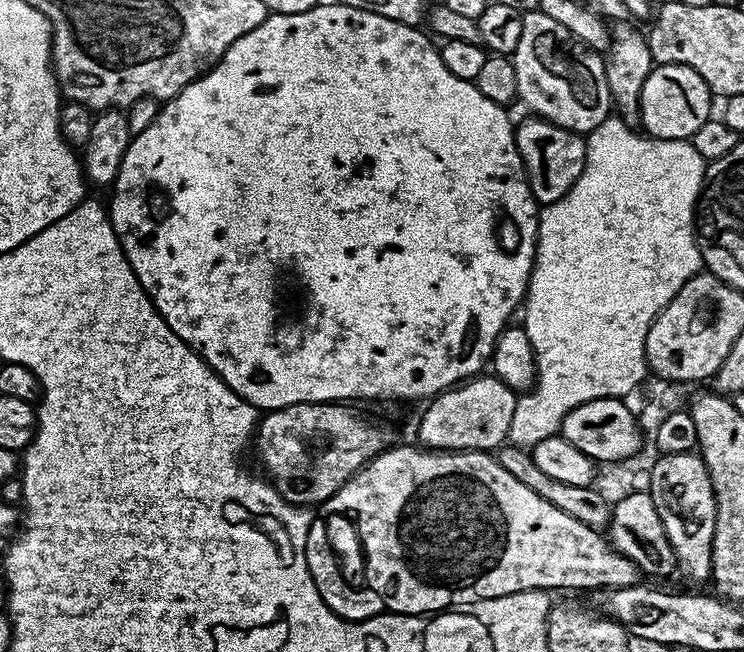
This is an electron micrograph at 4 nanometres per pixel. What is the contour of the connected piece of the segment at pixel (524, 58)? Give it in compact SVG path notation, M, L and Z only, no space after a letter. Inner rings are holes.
M541 10L524 12L522 38L518 38L518 46L510 59L514 66L514 74L518 74L519 103L524 103L531 115L541 116L551 124L557 124L571 132L587 134L602 126L602 122L608 119L613 111L612 95L606 82L606 70L601 53L593 51L583 41L577 40L570 30Z

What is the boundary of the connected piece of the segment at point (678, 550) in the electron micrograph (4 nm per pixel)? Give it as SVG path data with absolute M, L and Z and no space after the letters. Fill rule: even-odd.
M695 451L682 454L660 454L650 464L650 486L648 493L652 496L654 510L658 510L658 518L662 518L662 526L666 530L666 538L670 538L670 546L676 555L679 571L684 571L688 580L707 581L712 574L712 543L714 542L714 522L716 521L716 495L710 482L710 474L702 459Z

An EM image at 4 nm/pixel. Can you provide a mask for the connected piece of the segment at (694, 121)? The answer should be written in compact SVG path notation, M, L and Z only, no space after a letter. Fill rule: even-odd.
M656 64L640 95L640 119L647 135L657 140L688 140L713 115L714 94L698 70L681 64Z

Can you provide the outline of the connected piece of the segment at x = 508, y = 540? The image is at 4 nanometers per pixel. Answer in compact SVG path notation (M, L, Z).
M388 446L379 452L369 464L355 472L352 479L346 481L336 493L326 502L326 508L332 512L345 512L356 523L356 532L360 535L360 544L364 547L364 576L368 579L367 587L376 592L384 600L387 611L396 612L400 616L422 616L440 614L443 608L448 608L460 592L460 600L468 606L475 605L477 600L493 600L502 598L506 594L515 592L529 592L535 588L553 590L552 588L629 588L641 583L642 573L634 562L630 562L621 552L616 551L607 539L604 540L599 531L582 522L578 518L570 518L558 510L558 506L550 506L546 498L538 498L530 486L522 486L510 470L496 461L495 455L487 452L446 452L443 450L429 450L423 446L416 448L393 448Z

